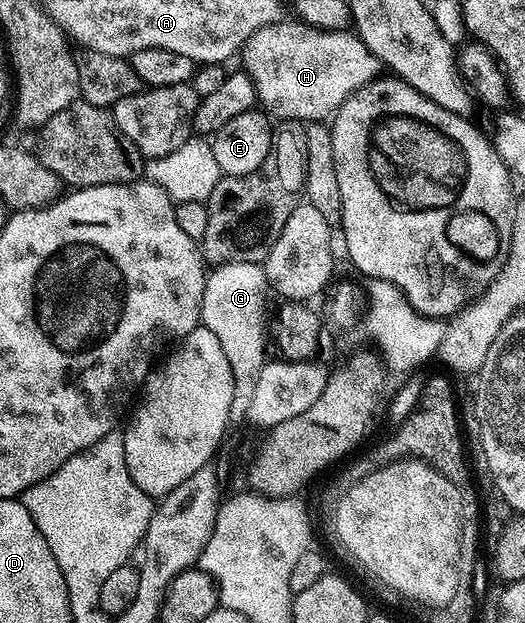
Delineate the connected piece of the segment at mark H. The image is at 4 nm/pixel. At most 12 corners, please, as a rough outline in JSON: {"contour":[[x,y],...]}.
{"contour":[[281,19],[243,69],[274,118],[321,123],[378,80],[356,32]]}

